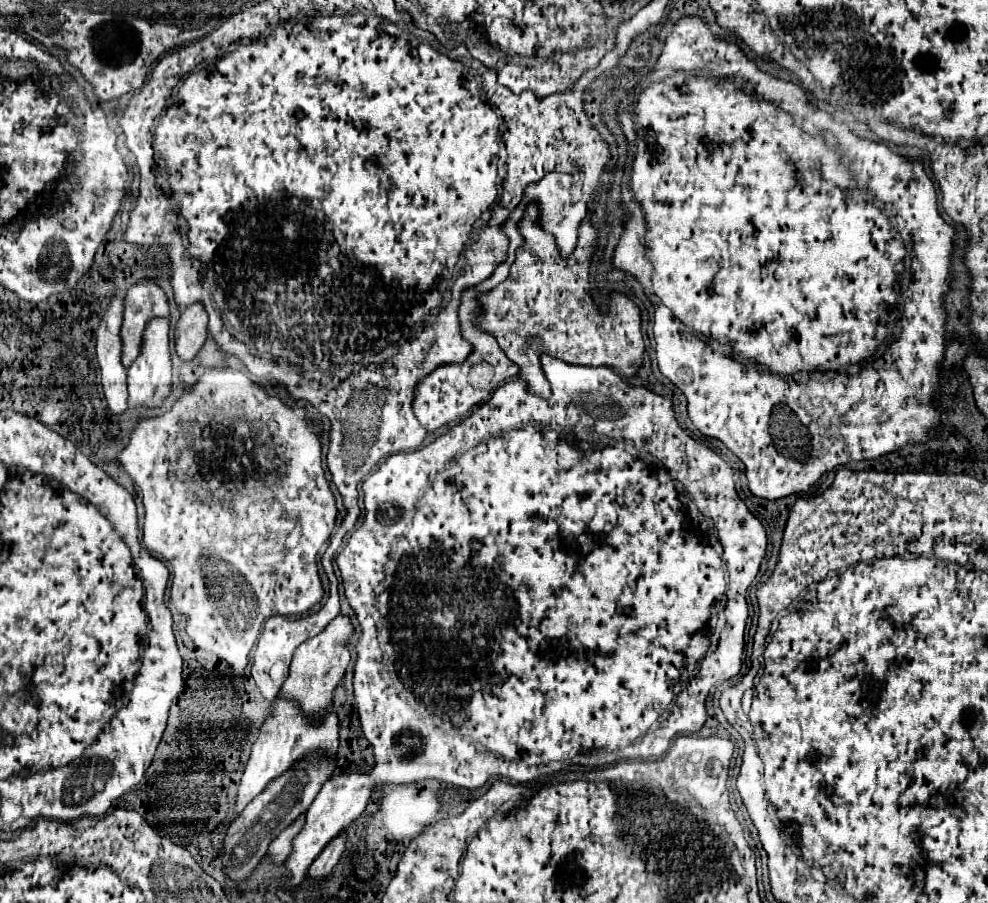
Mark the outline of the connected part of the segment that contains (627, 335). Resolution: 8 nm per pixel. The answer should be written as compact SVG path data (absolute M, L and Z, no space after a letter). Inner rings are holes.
M529 206L525 212L523 222L519 224L519 232L525 236L525 246L519 248L517 252L517 260L511 266L511 274L509 278L499 284L497 288L493 288L491 292L481 294L481 302L483 302L483 316L479 320L479 326L483 330L487 330L489 334L493 334L499 342L499 346L503 348L503 352L507 354L507 358L511 362L515 362L519 366L519 376L523 380L527 380L529 390L541 398L549 398L551 390L549 390L549 382L541 370L541 362L539 356L543 352L567 362L567 364L577 364L577 366L611 366L613 370L619 370L621 374L629 376L633 372L637 372L637 364L641 364L643 358L643 338L641 338L641 324L639 324L639 310L637 306L620 293L612 293L610 295L610 311L609 316L601 316L595 308L595 304L591 302L591 294L589 294L589 260L591 260L591 252L595 248L597 242L597 230L591 226L589 218L585 218L581 222L581 230L579 230L579 240L581 244L577 244L577 250L563 260L557 252L557 244L553 240L551 234L543 232L533 220L537 218L537 206ZM539 336L537 340L531 342L531 346L527 346L529 338Z

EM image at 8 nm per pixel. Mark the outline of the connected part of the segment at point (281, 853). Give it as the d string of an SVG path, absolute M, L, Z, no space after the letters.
M299 816L289 828L285 828L271 844L269 844L269 850L267 850L267 858L273 862L273 864L283 864L287 860L287 856L291 854L291 840L299 834L299 830L303 828L305 824L305 816Z

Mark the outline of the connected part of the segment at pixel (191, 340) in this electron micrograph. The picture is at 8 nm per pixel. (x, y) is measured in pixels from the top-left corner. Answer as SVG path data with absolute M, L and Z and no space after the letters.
M191 304L183 310L175 328L177 354L183 362L191 362L207 340L207 312L199 304Z

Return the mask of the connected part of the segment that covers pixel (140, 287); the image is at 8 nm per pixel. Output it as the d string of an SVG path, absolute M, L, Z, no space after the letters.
M139 282L129 288L125 296L125 310L123 310L123 326L121 326L121 340L123 340L123 354L121 362L129 368L137 354L141 352L143 330L147 322L153 318L169 318L169 304L163 290L151 282Z

